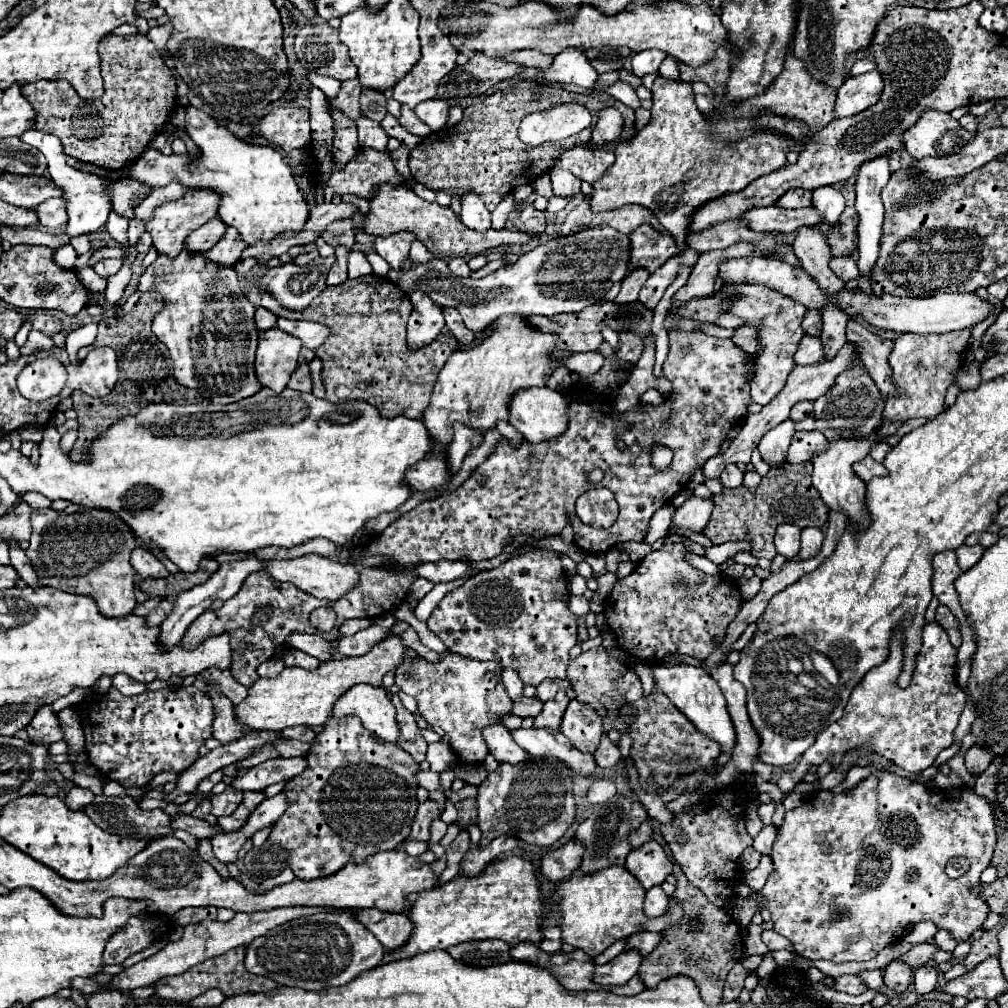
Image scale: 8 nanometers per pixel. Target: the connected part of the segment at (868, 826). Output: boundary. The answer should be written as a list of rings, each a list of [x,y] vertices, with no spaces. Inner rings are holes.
[[[873,772],[869,778],[859,782],[859,786],[851,794],[831,794],[827,790],[819,790],[819,792],[811,794],[803,806],[789,810],[785,814],[785,822],[781,826],[781,832],[779,832],[779,836],[773,844],[773,852],[771,852],[773,872],[769,874],[767,884],[757,892],[755,900],[743,900],[735,920],[741,928],[747,928],[753,914],[757,912],[757,908],[761,910],[765,906],[771,912],[772,922],[775,922],[775,932],[779,932],[791,940],[795,954],[809,958],[809,960],[831,960],[837,964],[839,962],[867,962],[867,960],[875,958],[887,944],[899,942],[913,924],[919,924],[925,920],[933,922],[941,930],[947,930],[955,938],[955,942],[963,942],[963,940],[969,940],[969,936],[977,928],[981,928],[981,924],[985,922],[987,914],[989,914],[985,900],[979,896],[973,896],[971,888],[979,884],[979,874],[989,866],[993,848],[995,848],[995,822],[993,822],[993,810],[985,797],[968,793],[965,789],[955,790],[951,793],[948,791],[938,791],[937,793],[935,789],[928,790],[923,784],[909,782],[907,778],[897,778],[895,774],[889,774],[889,772]],[[953,856],[965,856],[971,860],[967,874],[963,874],[961,878],[949,878],[945,874],[945,864]]]

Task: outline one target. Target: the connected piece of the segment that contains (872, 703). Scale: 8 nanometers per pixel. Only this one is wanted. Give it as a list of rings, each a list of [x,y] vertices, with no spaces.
[[[933,622],[923,628],[923,646],[917,654],[917,664],[907,688],[897,688],[895,682],[901,674],[903,648],[899,638],[891,644],[891,654],[885,664],[867,672],[867,676],[855,686],[841,720],[833,722],[827,730],[823,730],[815,744],[801,756],[795,768],[787,770],[779,778],[781,792],[789,792],[803,780],[811,766],[821,766],[829,762],[831,768],[839,768],[843,756],[851,750],[869,746],[863,758],[857,758],[851,766],[869,766],[873,756],[881,756],[905,772],[923,772],[929,768],[941,750],[949,748],[953,742],[953,730],[957,728],[959,716],[967,704],[967,696],[963,688],[955,680],[955,662],[957,650],[951,646],[949,636],[943,628]]]

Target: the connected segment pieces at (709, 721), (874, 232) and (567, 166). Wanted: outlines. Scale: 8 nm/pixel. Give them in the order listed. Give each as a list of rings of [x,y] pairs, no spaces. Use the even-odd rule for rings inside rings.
[[[689,664],[655,666],[653,676],[655,676],[655,684],[663,690],[663,694],[669,696],[669,700],[699,728],[699,732],[719,742],[723,752],[729,752],[735,748],[735,728],[729,718],[725,698],[721,694],[719,684],[715,684],[715,680],[707,672],[703,672],[703,668],[689,666]]]
[[[889,154],[887,156],[879,156],[879,160],[869,160],[867,164],[863,164],[863,168],[859,168],[857,172],[857,202],[855,208],[859,212],[859,270],[871,278],[871,268],[879,256],[879,238],[881,238],[881,224],[883,224],[883,202],[881,202],[881,190],[885,188],[887,180],[891,176],[891,168],[889,168]]]
[[[571,148],[563,150],[563,156],[555,162],[553,168],[569,170],[573,176],[579,176],[579,180],[593,184],[593,180],[601,178],[601,174],[611,166],[613,160],[615,156],[607,148],[595,148],[595,150]]]

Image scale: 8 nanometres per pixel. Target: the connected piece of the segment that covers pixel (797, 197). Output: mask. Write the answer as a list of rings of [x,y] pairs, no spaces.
[[[789,190],[787,194],[781,196],[781,200],[777,202],[783,208],[803,208],[811,204],[811,192],[807,190]]]

